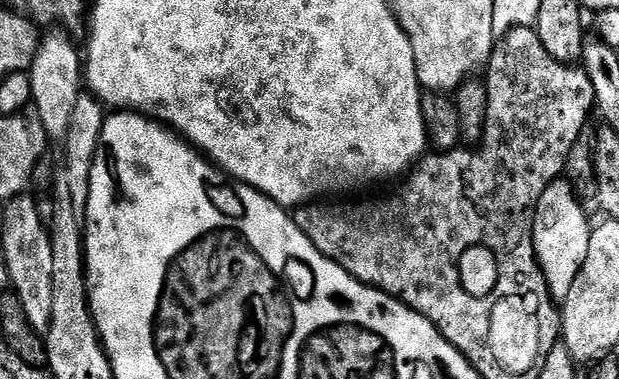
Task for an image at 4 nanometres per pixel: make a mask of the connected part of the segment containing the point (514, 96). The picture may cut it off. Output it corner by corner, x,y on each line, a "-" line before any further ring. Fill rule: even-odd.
534,26
530,27
514,27
511,31
505,33
505,35
496,42
495,51
491,54
491,61
487,65
485,72
485,84
487,86
488,93
488,112
485,113
485,125
483,140
474,149
456,149
454,151
444,151
442,153
427,153
423,158
411,168
409,174
398,184
399,188
396,189
395,195
391,195
388,199
371,199
368,203
355,203
352,207
346,207
346,202
343,201
319,201
314,205
304,205
294,212
293,218
297,229
301,229
301,233
305,233
305,237
309,237
309,241
313,241
313,245
319,250
329,261
333,261
337,265
341,265
341,269
345,269
352,277
359,280
360,283
365,283
369,287
375,287
378,291
384,291
386,295
391,295
395,299
398,299
400,303
404,303
407,307
412,307
414,311
426,313
427,320
439,330
450,343
457,344
459,342
459,331
467,324
467,312
470,310
470,299
468,298
471,291
469,290
466,295
455,295
455,269
460,266
467,255
467,250
479,249
479,239
483,239
483,235
491,235
491,231
523,231
523,215
529,215
533,219
535,218
535,211
527,211
527,203
532,203
536,207
539,203
539,198
545,193
545,189
549,189
549,185
554,183
556,179
560,178
564,174
564,167
566,165
566,158
569,157
569,151
572,149
574,142
577,141
578,135
581,134
584,128
588,126
587,118
593,115
593,108
595,105
595,94
593,93
593,81
589,81
586,71
579,65
568,65
561,63
549,57
549,52
545,49
545,45
541,45
541,37
536,33
-
443,287
451,287
451,295
435,295
435,291
443,291

